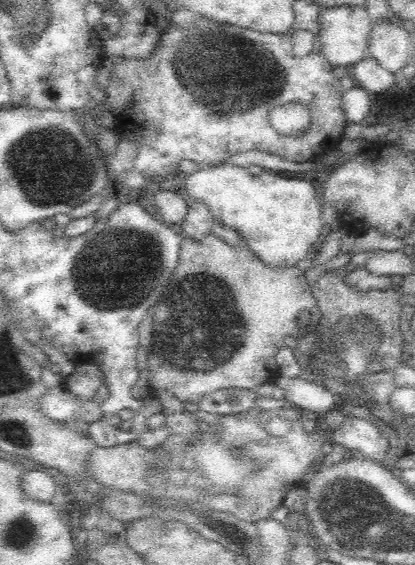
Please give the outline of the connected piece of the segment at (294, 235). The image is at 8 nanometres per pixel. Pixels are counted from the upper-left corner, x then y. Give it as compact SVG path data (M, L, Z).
M228 161L198 167L192 175L182 177L182 187L190 201L204 203L210 209L214 225L236 229L248 243L248 249L252 249L252 253L268 267L296 267L296 263L308 259L308 251L318 245L324 227L322 199L310 181L272 175L266 171L254 177L250 175L250 169Z

